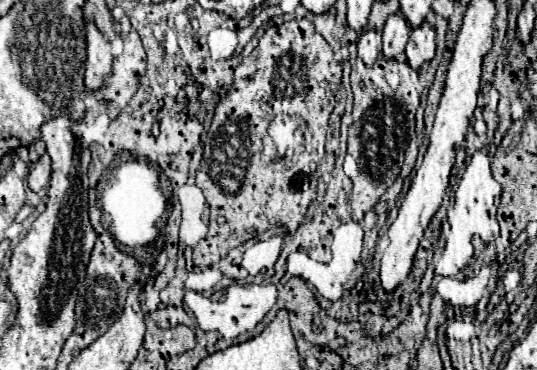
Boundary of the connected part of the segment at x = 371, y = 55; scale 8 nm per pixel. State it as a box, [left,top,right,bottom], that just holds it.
[358,30,382,66]

